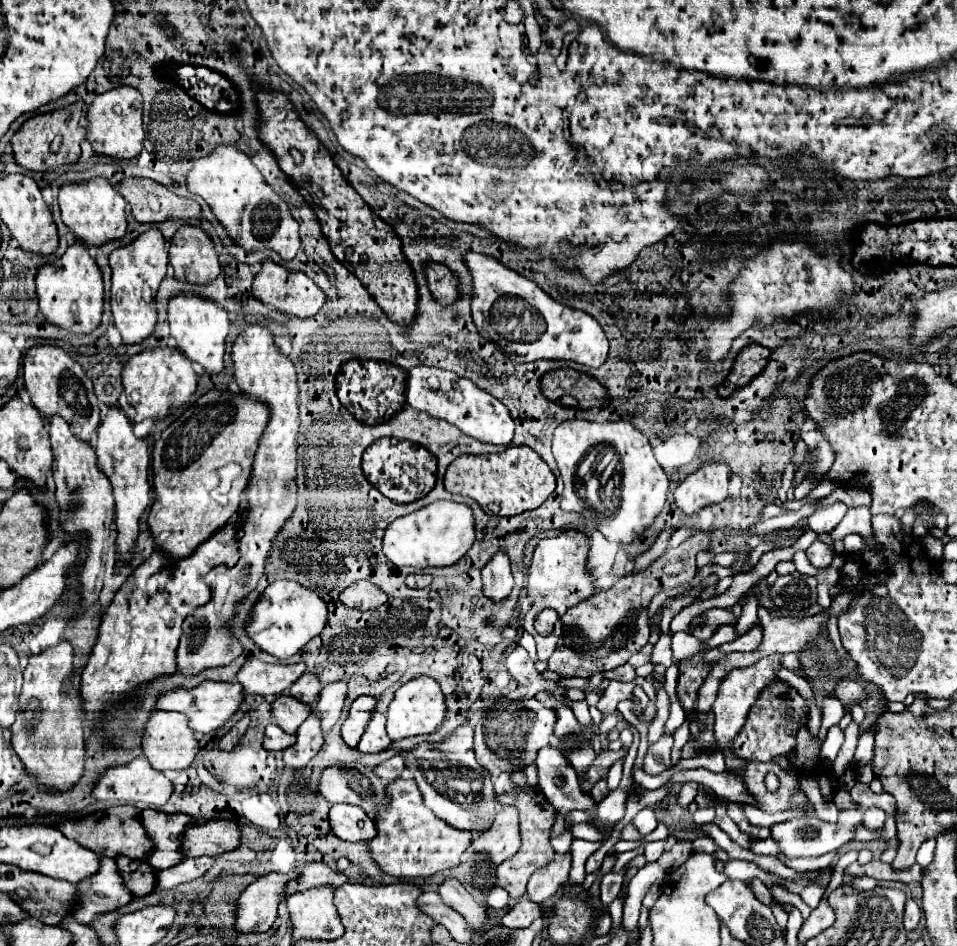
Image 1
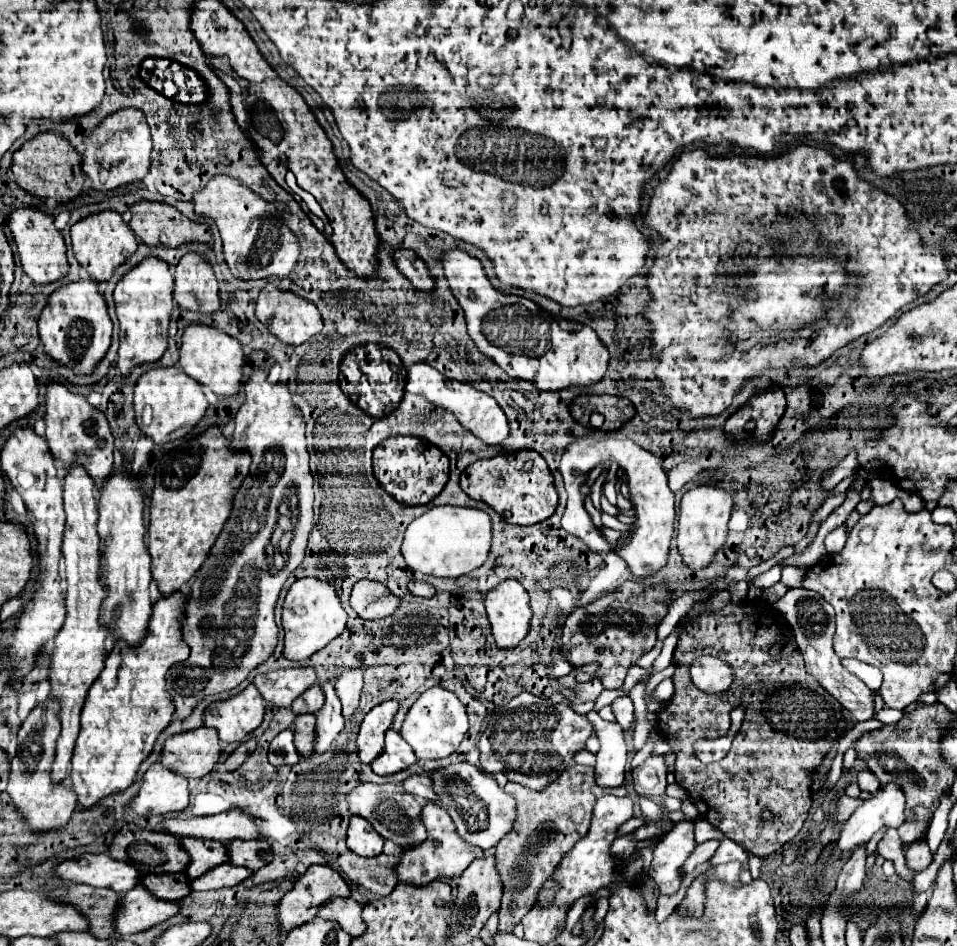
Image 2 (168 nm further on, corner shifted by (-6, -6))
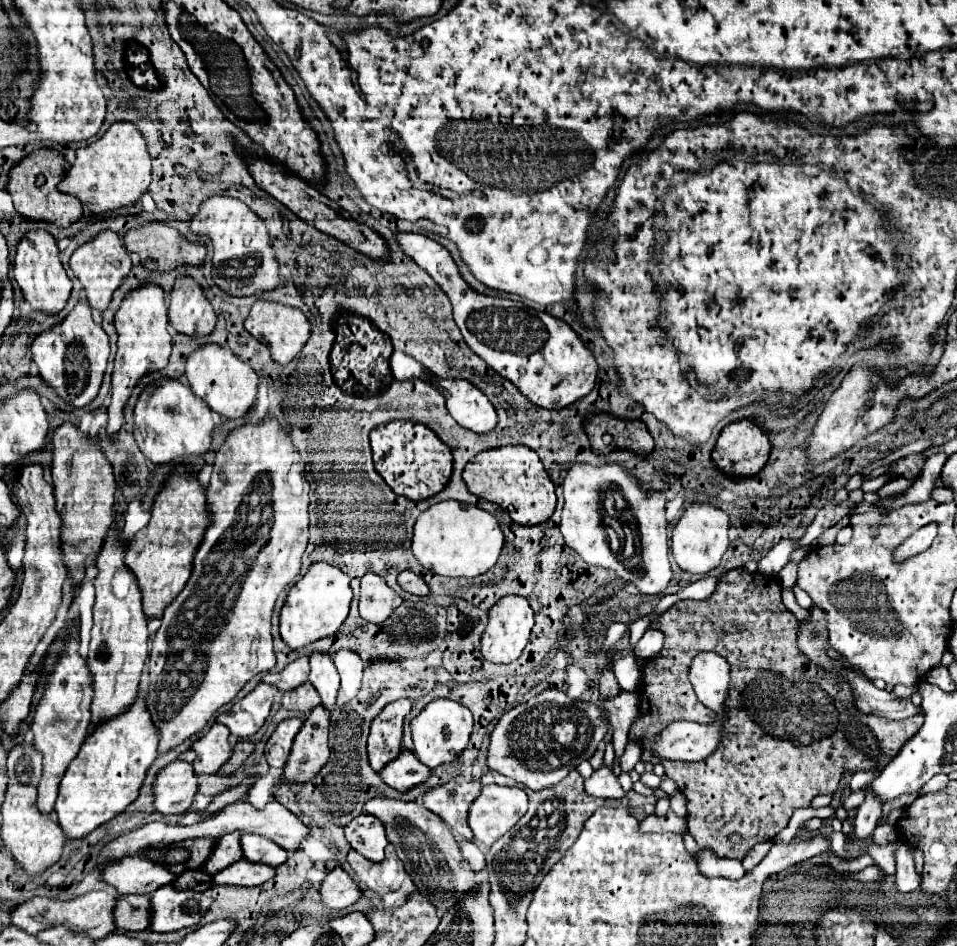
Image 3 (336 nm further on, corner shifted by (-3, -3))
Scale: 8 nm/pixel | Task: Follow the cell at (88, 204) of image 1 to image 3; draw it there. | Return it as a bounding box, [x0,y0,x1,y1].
[69,230,133,310]

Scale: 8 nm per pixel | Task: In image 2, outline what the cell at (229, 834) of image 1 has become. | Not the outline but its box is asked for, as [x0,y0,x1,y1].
[228,839,272,869]

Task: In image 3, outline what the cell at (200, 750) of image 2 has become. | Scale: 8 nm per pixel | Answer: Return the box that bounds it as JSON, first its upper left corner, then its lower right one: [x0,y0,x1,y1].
[179,724,229,774]

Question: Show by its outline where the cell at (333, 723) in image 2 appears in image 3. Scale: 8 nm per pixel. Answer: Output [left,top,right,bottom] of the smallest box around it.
[309,652,339,712]

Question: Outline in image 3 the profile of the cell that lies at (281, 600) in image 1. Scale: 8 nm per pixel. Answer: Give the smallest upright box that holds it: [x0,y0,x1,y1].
[279,562,353,650]

